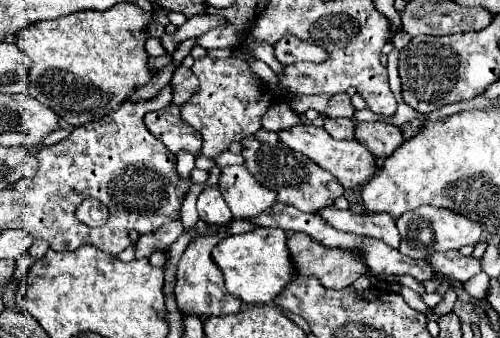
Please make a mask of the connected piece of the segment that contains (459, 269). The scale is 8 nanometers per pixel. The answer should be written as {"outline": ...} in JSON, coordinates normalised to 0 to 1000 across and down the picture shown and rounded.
{"outline":[[[920,743],[872,749],[860,754],[852,772],[868,808],[864,825],[900,825],[928,837],[960,808],[960,772],[952,772],[948,760],[928,760],[920,754]]]}

